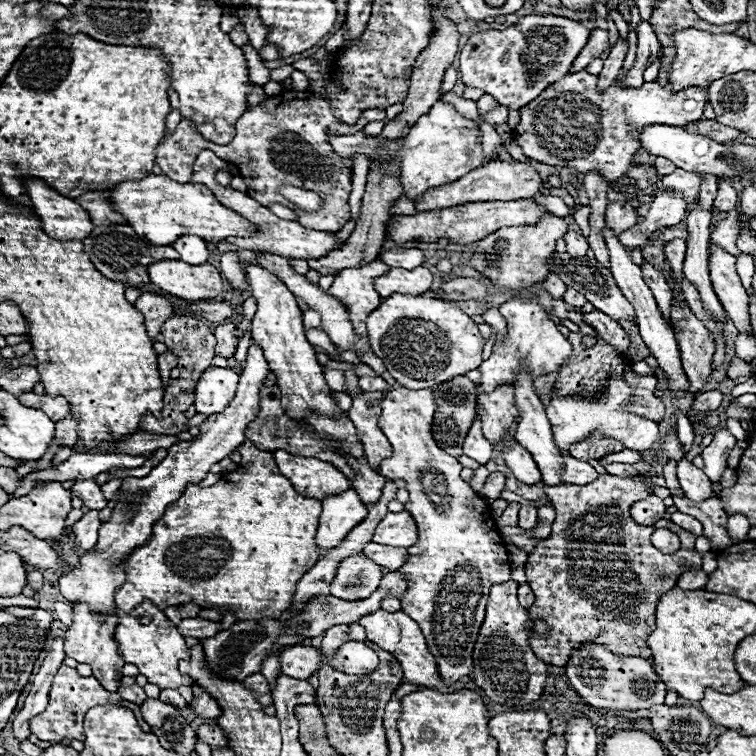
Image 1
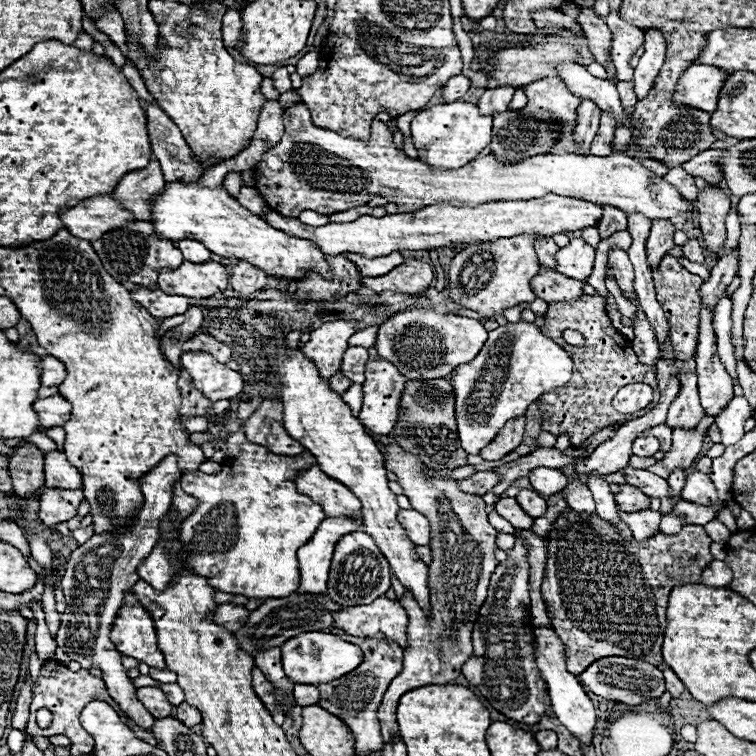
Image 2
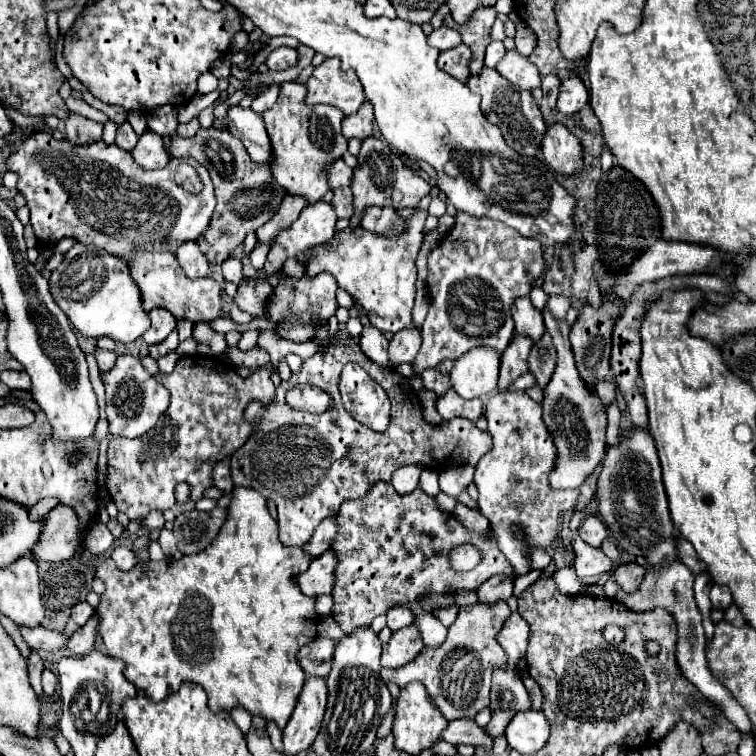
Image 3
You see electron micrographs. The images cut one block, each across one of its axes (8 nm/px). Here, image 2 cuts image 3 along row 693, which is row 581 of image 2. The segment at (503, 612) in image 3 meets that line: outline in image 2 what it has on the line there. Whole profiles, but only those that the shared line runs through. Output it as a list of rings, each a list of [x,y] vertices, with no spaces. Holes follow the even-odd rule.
[[[398,442],[386,446],[386,470],[398,476],[404,494],[414,510],[422,512],[430,520],[432,528],[432,564],[428,566],[430,588],[430,614],[426,614],[412,592],[406,590],[398,600],[410,616],[408,624],[408,650],[404,650],[404,668],[392,680],[384,692],[378,708],[378,720],[382,726],[384,742],[398,734],[396,730],[396,706],[402,694],[428,684],[450,684],[460,676],[462,664],[472,656],[472,628],[476,622],[476,610],[486,600],[486,588],[490,574],[496,570],[496,530],[486,518],[486,502],[482,496],[466,494],[458,488],[456,480],[442,480],[438,476],[426,476],[424,462],[406,452]]]

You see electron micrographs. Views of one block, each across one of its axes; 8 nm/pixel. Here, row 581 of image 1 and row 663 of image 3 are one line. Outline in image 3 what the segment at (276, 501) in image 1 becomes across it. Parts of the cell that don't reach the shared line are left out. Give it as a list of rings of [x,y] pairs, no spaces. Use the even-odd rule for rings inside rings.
[[[234,488],[228,522],[216,536],[216,542],[202,552],[182,556],[176,564],[140,560],[138,550],[150,542],[150,534],[134,540],[130,550],[136,556],[136,564],[128,572],[112,570],[116,566],[112,558],[104,558],[96,568],[94,576],[106,586],[96,616],[100,620],[98,636],[108,656],[126,664],[124,676],[152,702],[178,692],[186,682],[200,684],[208,694],[212,712],[242,708],[252,716],[262,716],[266,722],[276,722],[284,730],[306,680],[296,656],[302,646],[314,642],[318,636],[320,616],[316,612],[316,598],[304,596],[296,582],[312,558],[302,548],[284,546],[278,540],[276,520],[266,508],[266,498],[252,488]]]

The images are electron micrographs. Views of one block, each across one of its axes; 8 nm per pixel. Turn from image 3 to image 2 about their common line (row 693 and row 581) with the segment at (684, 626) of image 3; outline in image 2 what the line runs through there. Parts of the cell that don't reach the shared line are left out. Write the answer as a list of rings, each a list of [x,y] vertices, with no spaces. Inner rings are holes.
[[[712,560],[704,572],[702,572],[702,584],[704,586],[716,586],[716,588],[724,588],[728,586],[732,578],[732,572],[728,570],[728,566],[722,560]]]

